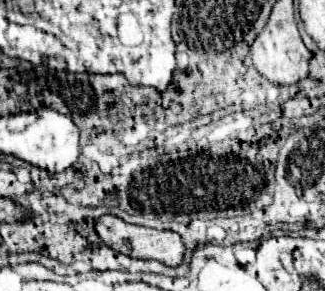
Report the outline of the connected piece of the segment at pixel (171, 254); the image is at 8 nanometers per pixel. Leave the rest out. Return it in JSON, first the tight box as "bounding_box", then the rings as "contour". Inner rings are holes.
{"bounding_box":[96,216,184,266],"contour":[[[102,216],[96,220],[96,232],[106,246],[110,246],[112,250],[116,250],[120,254],[140,258],[140,260],[158,260],[166,266],[180,266],[182,264],[184,242],[182,242],[180,234],[176,234],[172,230],[154,230],[154,228],[128,224],[116,216]]]}

